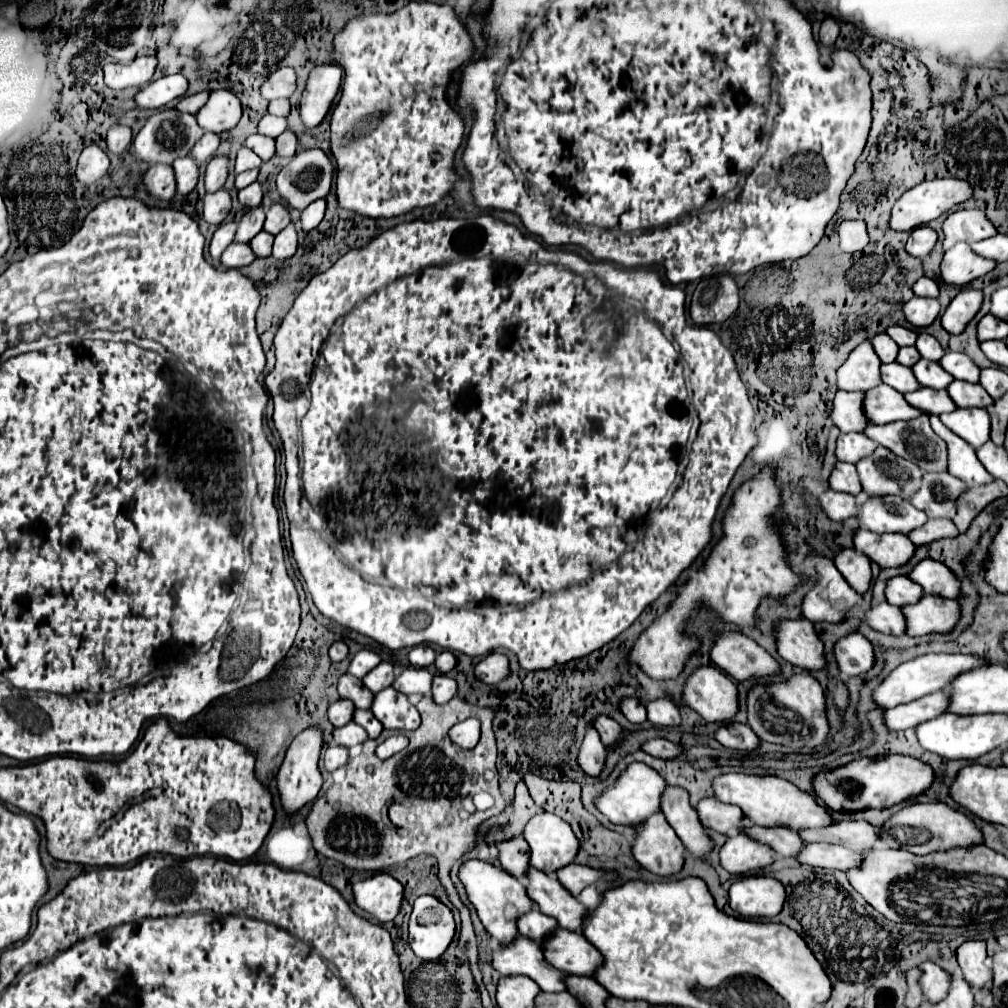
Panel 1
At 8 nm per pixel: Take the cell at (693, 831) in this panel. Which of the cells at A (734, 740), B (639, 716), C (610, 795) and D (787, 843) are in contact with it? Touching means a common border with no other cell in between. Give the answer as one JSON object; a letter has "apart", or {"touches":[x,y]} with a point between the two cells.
{"A":"apart","B":"apart","C":{"touches":[661,797]},"D":"apart"}

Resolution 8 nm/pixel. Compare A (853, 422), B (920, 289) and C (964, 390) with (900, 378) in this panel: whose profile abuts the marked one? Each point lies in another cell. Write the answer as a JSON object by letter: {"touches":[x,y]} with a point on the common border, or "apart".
{"A":"apart","B":"apart","C":"apart"}

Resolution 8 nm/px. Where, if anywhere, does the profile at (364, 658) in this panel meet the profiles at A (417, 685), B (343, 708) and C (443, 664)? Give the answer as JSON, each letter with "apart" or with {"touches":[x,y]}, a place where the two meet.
{"A":"apart","B":"apart","C":"apart"}

